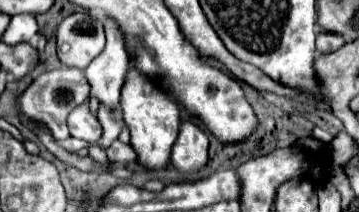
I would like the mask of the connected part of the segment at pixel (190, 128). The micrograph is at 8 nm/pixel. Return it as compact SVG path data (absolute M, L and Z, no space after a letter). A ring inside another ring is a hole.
M192 120L180 124L178 138L172 146L172 164L184 174L194 176L208 160L208 134Z

